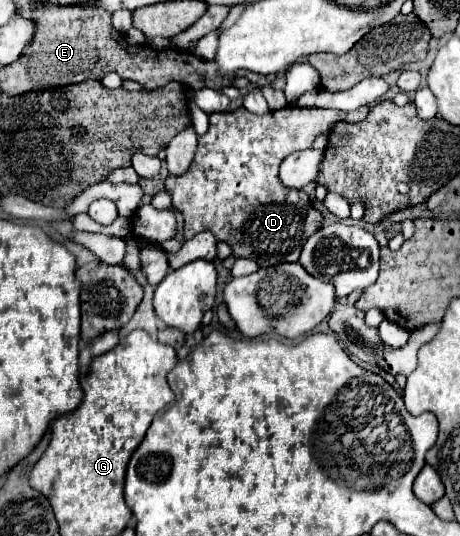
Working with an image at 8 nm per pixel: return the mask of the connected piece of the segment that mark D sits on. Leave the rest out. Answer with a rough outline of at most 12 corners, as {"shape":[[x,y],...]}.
{"shape":[[353,112],[211,114],[165,180],[183,240],[297,262],[323,214],[279,164]]}

